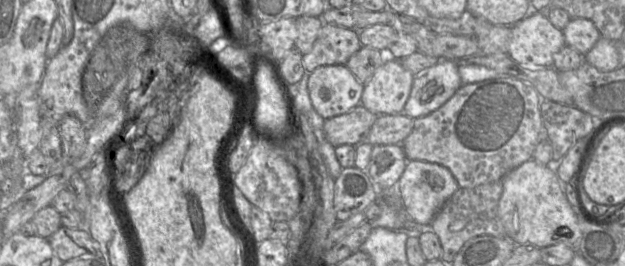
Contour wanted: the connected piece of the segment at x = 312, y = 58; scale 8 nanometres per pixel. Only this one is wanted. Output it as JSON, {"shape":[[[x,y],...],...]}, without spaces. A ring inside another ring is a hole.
{"shape":[[[323,23],[312,49],[303,54],[303,66],[306,72],[311,73],[320,66],[346,65],[348,59],[362,47],[359,40],[359,31],[332,24]]]}

